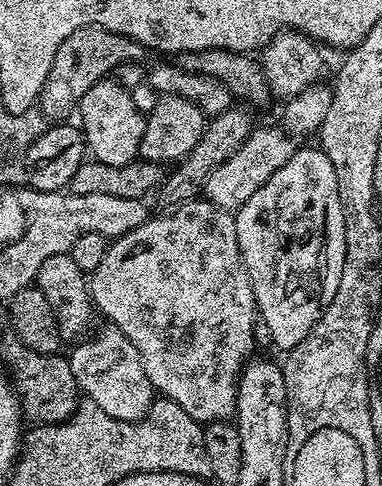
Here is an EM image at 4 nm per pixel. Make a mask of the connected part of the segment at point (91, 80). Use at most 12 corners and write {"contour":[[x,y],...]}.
{"contour":[[103,26],[65,36],[39,93],[48,123],[66,123],[144,47]]}

